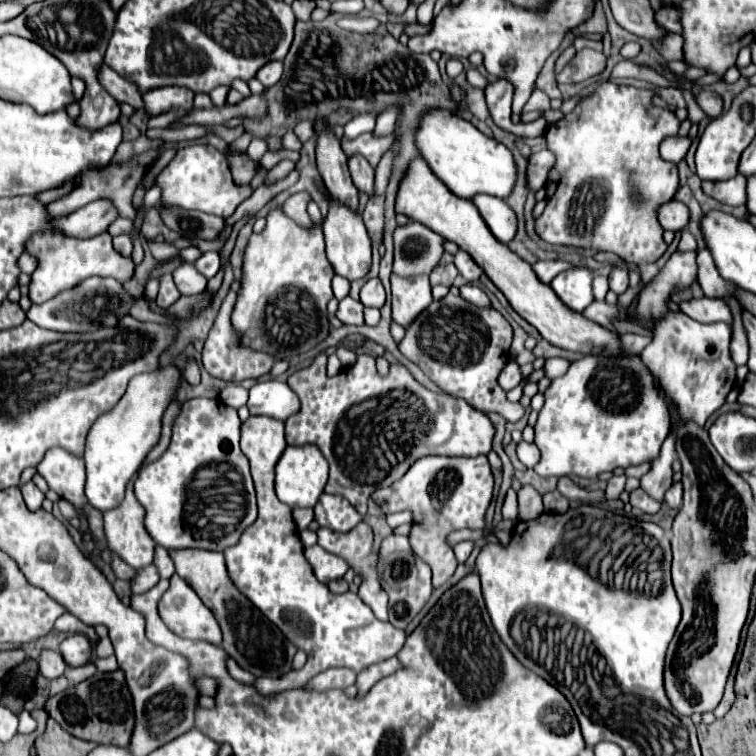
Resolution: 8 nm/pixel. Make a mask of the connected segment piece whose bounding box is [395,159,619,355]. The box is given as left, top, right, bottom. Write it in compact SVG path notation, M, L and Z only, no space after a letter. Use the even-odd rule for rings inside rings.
M415 159L409 165L409 171L405 179L399 185L397 193L397 213L407 215L411 221L419 221L431 231L439 233L443 239L453 241L459 245L459 249L467 251L475 263L483 269L483 273L493 281L493 285L507 297L509 305L527 321L531 323L545 341L549 341L555 347L567 349L567 351L579 351L585 355L613 355L619 353L619 337L605 331L601 325L591 323L581 313L569 311L553 295L553 289L545 283L541 283L533 271L533 267L523 261L517 253L513 253L507 245L501 245L493 233L489 231L487 223L477 213L477 207L473 201L465 201L457 195L453 195L441 181L433 175L429 165L423 159Z

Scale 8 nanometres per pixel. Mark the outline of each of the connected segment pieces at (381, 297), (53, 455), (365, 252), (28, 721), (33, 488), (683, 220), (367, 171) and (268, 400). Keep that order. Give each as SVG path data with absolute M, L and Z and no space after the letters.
M379 277L369 279L363 285L363 289L361 289L361 303L365 307L377 307L377 309L383 307L383 303L385 303L385 289L383 289Z
M49 449L43 461L37 465L37 473L47 481L47 485L65 501L83 507L87 503L83 495L85 487L85 465L81 459L65 449Z
M331 201L331 209L327 219L323 221L323 231L325 231L325 243L327 243L327 257L335 269L337 275L349 279L351 283L357 279L363 279L369 269L371 269L371 239L367 235L367 229L363 225L361 215L347 211L339 203Z
M23 711L23 713L19 715L18 732L33 733L35 727L37 727L37 723L35 723L35 719L29 715L29 711Z
M29 481L27 485L23 485L23 487L21 487L21 493L23 493L23 499L25 499L29 511L37 511L37 509L41 509L41 503L43 503L45 495L37 489L37 485L35 485L33 481Z
M671 199L659 209L659 223L663 229L669 231L683 231L689 223L689 209L685 203Z
M355 155L349 159L349 171L353 177L353 183L359 191L367 193L369 197L373 197L375 193L375 171L373 167L369 167L369 163L365 163L365 157Z
M259 381L249 389L247 407L251 415L269 415L285 421L299 411L299 399L283 381Z

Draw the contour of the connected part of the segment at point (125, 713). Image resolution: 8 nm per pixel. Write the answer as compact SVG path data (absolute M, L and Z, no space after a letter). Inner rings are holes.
M121 669L111 671L111 673L95 673L83 683L73 685L59 695L53 695L47 701L45 711L49 713L49 717L61 723L61 727L69 731L71 735L83 741L93 741L97 745L129 747L129 739L135 727L133 697L131 697L131 691L125 683L125 675Z

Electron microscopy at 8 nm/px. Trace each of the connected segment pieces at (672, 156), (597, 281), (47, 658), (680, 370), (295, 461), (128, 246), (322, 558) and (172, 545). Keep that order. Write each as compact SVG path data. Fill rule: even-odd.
M675 136L671 137L671 139L665 139L659 148L660 155L665 159L665 161L679 163L681 159L685 159L683 155L687 153L687 149L689 149L691 143L692 140L688 136Z
M596 276L593 280L593 295L594 300L600 301L605 299L609 291L608 277Z
M43 651L39 657L39 669L45 679L57 679L65 673L67 663L57 651Z
M681 311L668 312L653 331L653 341L641 351L643 363L657 377L661 389L665 389L681 425L697 423L705 425L711 413L723 403L727 393L735 385L735 363L729 357L731 329L725 323L695 323Z
M303 445L303 447L287 447L275 465L275 493L277 499L291 509L303 509L303 507L315 507L319 501L325 483L327 483L327 461L321 455L321 451L315 445Z
M123 234L121 237L113 237L113 247L115 247L115 251L123 253L125 257L131 257L131 251L133 251L133 237L127 234Z
M319 545L315 547L309 547L305 549L305 557L307 561L311 563L313 571L315 571L315 577L321 581L321 583L329 583L329 581L335 581L335 579L341 579L347 571L349 571L349 563L345 563L341 557L337 555L331 555L327 553L325 549L321 549Z
M199 397L181 405L181 411L173 423L173 439L167 451L141 467L133 491L137 501L145 509L145 529L151 539L165 549L207 549L225 551L239 543L241 533L257 519L255 489L249 473L249 461L239 449L241 419L237 409L221 403L219 399Z

